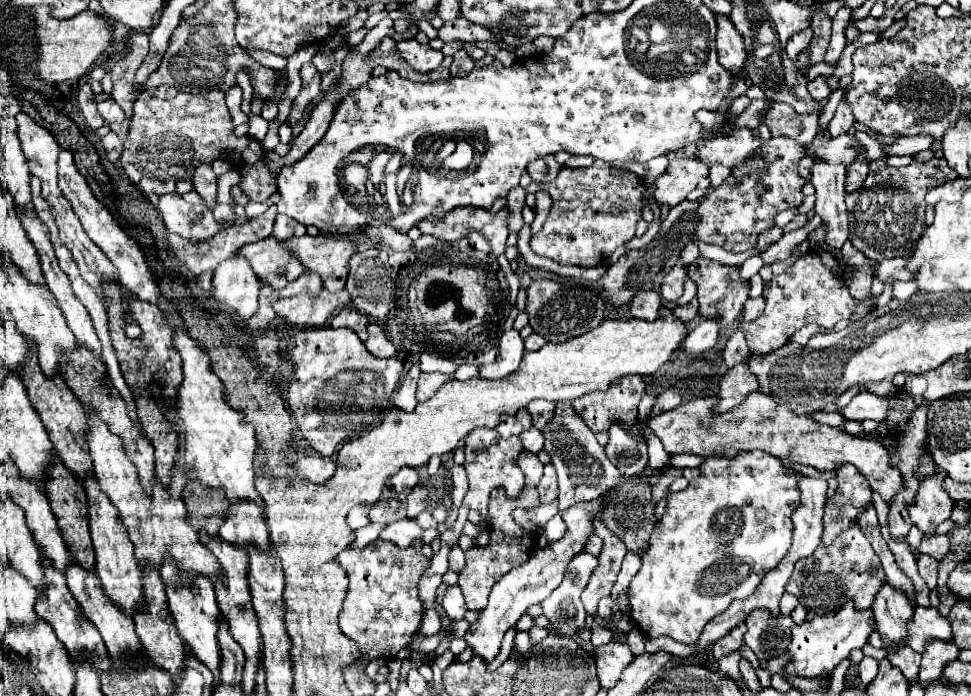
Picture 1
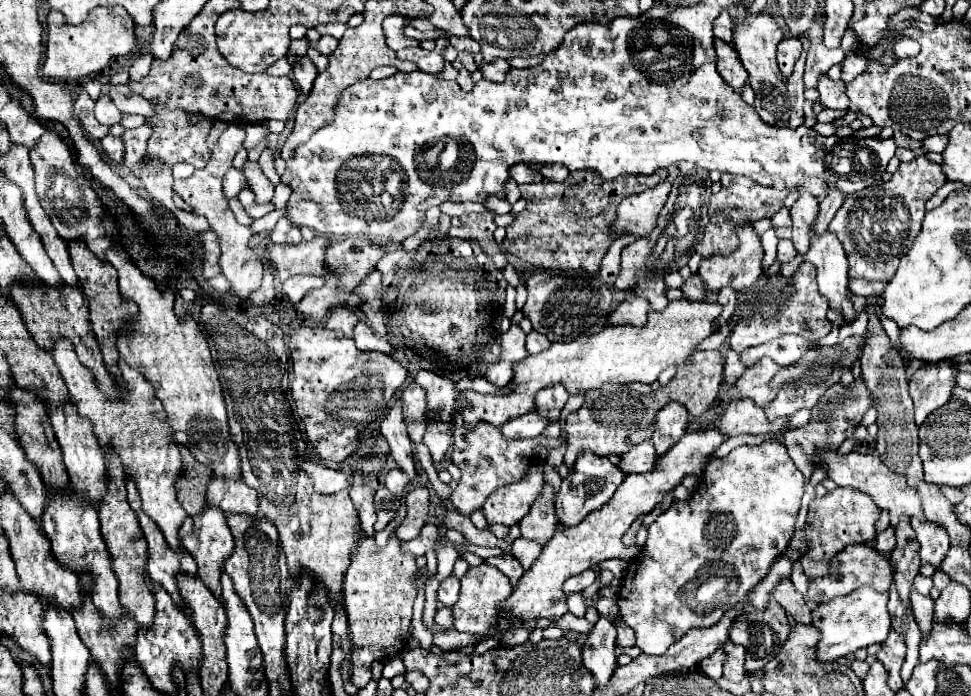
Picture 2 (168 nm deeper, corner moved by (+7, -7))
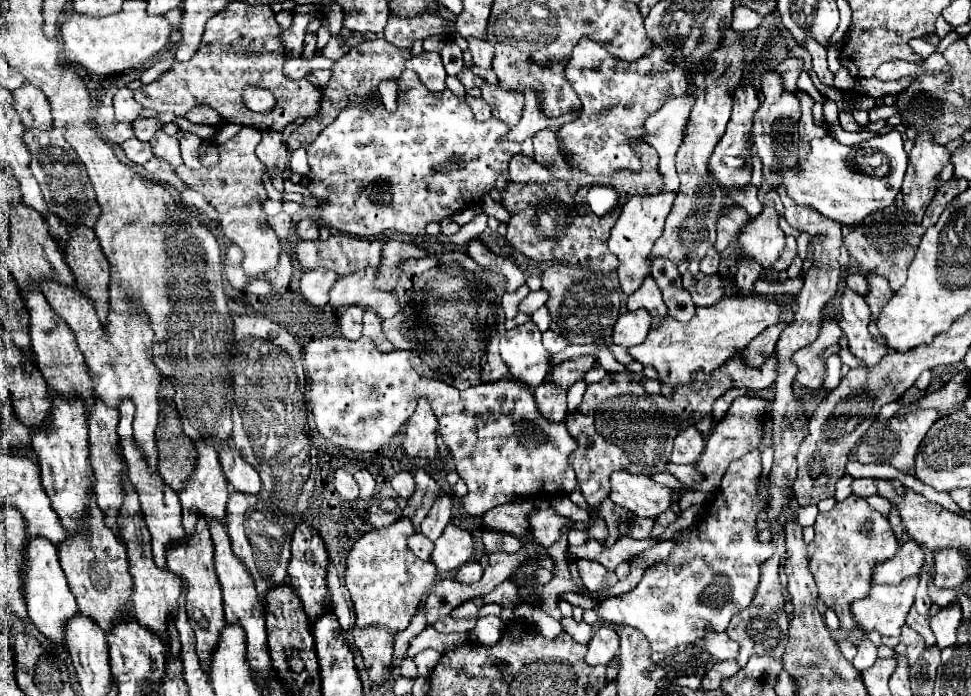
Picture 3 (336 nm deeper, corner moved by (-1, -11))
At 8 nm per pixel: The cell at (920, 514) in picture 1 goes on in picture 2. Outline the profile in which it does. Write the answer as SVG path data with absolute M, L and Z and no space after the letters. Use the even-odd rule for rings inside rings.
M910 519L910 525L916 531L916 537L920 543L922 563L930 563L930 565L938 567L948 551L948 533L944 533L944 529L940 529L938 525L932 525L932 521L928 521L928 519L924 519L924 521Z

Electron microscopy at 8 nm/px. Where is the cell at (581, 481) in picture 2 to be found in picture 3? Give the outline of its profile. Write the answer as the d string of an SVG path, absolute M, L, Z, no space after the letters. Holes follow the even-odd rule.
M626 471L612 473L612 495L610 499L634 511L640 517L658 517L668 511L674 503L674 491L666 485L660 485L644 475L630 475Z

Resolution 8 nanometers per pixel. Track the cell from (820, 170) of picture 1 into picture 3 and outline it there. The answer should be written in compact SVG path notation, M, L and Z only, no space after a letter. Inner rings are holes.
M844 287L840 297L840 315L840 329L846 333L850 353L862 361L864 369L876 367L888 355L888 347L884 341L874 339L868 331L870 311L864 297Z

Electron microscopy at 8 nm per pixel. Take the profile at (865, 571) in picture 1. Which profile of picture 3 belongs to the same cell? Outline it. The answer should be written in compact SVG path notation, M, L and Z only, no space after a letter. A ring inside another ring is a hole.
M906 541L896 557L890 561L878 565L874 569L874 583L888 583L888 585L900 585L906 577L918 575L924 565L924 553L916 541Z

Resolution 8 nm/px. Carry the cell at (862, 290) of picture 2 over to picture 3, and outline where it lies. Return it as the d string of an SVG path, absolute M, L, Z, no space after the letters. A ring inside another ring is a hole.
M850 273L850 275L846 277L846 285L848 285L854 293L860 293L860 295L866 295L866 293L868 293L868 283L866 283L864 275L860 275L860 273Z

